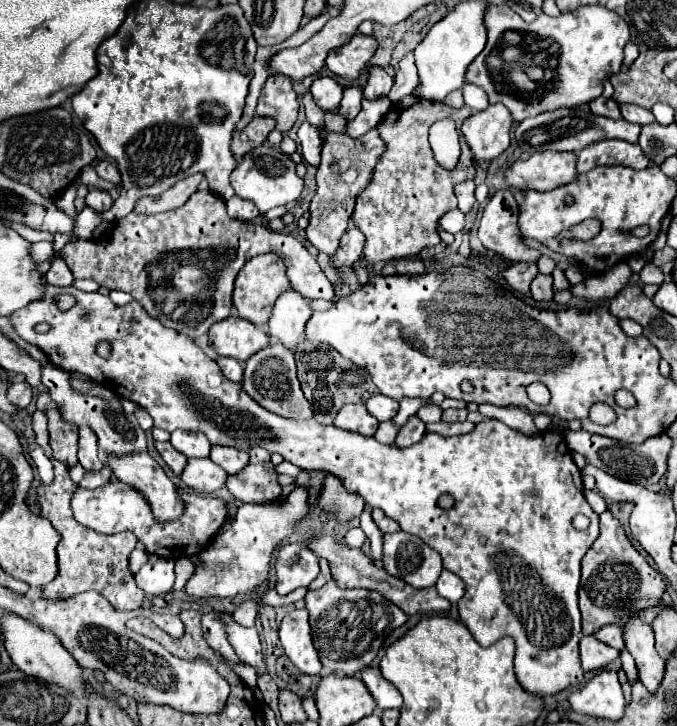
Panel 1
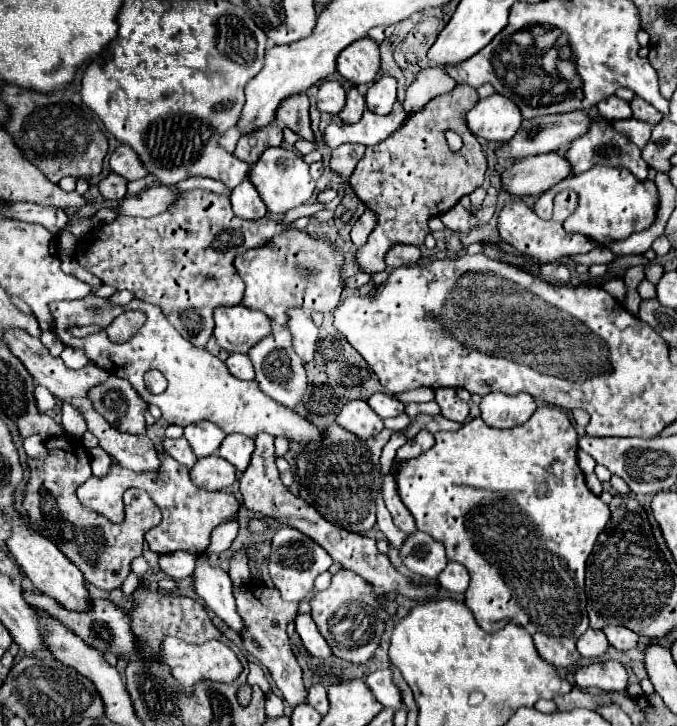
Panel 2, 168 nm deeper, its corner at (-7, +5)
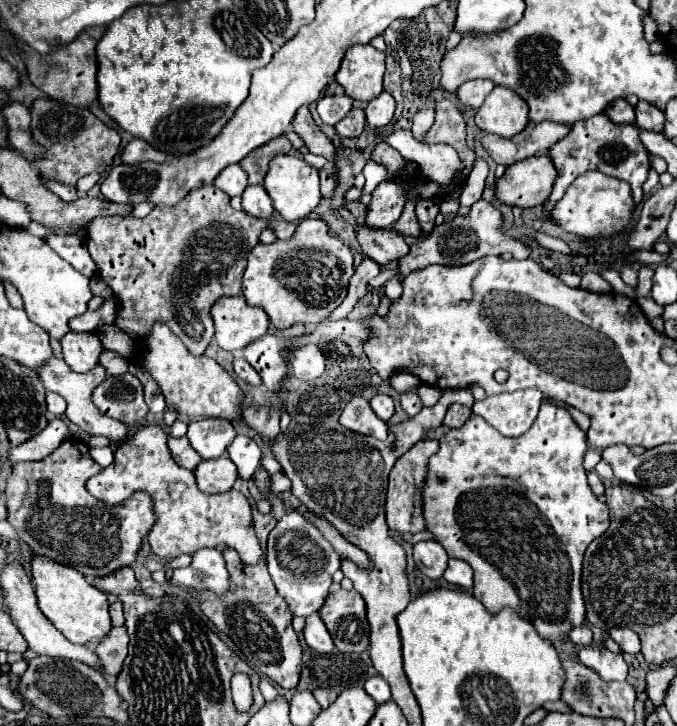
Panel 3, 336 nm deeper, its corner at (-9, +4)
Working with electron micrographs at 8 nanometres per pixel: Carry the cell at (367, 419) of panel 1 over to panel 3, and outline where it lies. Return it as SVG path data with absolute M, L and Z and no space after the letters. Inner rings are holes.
M362 397L350 399L350 403L344 407L340 415L340 423L346 429L356 431L360 435L370 435L376 439L384 439L388 435L388 425L376 417L370 403Z

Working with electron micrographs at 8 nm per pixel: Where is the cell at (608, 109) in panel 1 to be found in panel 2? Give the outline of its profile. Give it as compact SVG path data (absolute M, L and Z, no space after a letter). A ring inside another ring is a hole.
M610 96L610 98L602 100L598 104L598 112L600 112L600 116L604 116L608 120L626 120L632 116L630 104L626 100L620 100L618 96Z

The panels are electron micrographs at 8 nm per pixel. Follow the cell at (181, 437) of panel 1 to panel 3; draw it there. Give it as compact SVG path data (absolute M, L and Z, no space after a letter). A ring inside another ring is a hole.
M200 419L188 425L186 437L202 459L220 457L230 441L236 437L236 429L224 419Z

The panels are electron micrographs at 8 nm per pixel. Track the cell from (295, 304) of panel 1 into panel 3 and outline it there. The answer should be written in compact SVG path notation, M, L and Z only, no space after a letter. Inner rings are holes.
M310 343L304 345L300 349L296 349L294 357L292 357L292 375L302 379L302 381L310 381L320 377L324 371L324 355L318 349L318 345Z

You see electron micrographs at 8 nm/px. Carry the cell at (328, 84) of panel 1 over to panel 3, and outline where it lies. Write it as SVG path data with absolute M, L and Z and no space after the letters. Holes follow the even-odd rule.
M344 93L324 95L318 101L318 115L326 125L336 125L340 119L346 117L350 109L352 109L352 99L348 99Z

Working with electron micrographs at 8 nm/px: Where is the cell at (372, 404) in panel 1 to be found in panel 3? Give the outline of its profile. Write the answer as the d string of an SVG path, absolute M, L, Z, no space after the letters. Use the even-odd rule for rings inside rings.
M374 395L370 399L370 405L374 409L374 413L382 419L382 421L388 421L392 415L394 415L394 401L390 395Z

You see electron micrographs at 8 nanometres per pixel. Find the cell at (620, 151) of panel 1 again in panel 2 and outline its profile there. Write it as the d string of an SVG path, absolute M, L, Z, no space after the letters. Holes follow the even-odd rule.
M594 116L590 120L590 132L578 136L578 140L574 140L570 144L570 148L564 152L564 158L570 162L572 174L582 174L596 164L604 164L604 166L614 166L614 168L626 168L638 180L646 180L646 176L648 176L648 164L642 160L642 152L624 134L610 128L608 120L604 120L600 116Z

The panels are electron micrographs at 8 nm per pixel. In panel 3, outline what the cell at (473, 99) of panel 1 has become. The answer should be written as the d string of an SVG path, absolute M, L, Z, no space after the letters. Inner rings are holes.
M466 81L458 89L458 97L462 99L464 105L478 109L492 89L494 89L492 81Z

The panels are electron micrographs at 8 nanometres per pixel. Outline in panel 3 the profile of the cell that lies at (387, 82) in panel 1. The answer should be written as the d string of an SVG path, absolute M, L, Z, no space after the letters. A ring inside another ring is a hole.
M382 91L378 97L374 97L372 101L366 103L366 109L364 111L366 111L368 125L372 125L376 129L386 127L392 121L394 109L396 109L394 97L388 91Z

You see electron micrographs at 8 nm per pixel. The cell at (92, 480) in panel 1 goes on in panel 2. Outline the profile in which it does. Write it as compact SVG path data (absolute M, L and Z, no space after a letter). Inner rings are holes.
M100 446L94 448L94 450L88 450L88 452L92 456L92 472L98 474L98 476L106 474L108 468L110 468L110 464L112 464L112 458L108 456L108 452L104 452Z

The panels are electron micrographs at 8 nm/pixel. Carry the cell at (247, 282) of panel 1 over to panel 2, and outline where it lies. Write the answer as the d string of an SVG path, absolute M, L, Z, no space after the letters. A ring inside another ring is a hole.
M286 230L278 236L274 236L264 246L248 250L248 252L236 256L236 260L234 260L234 266L246 284L242 304L246 308L264 312L272 322L276 322L280 326L286 324L290 308L306 308L306 310L322 312L322 314L332 312L340 304L340 296L344 290L342 264L344 264L344 256L328 242L326 236L314 236L304 230Z

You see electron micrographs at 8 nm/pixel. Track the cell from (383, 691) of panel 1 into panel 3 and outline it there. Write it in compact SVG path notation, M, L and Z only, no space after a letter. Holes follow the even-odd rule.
M374 675L370 677L366 683L364 683L364 689L366 693L376 701L376 703L386 703L390 701L390 685L386 683L386 679L382 679L380 675Z

